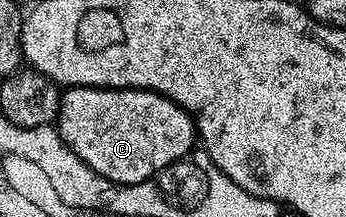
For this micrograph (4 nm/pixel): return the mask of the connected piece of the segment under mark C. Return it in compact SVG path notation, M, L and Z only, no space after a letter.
M68 87L59 98L59 115L57 117L57 127L59 136L65 142L65 146L69 150L73 150L73 154L77 154L77 158L81 158L81 162L85 162L85 166L89 166L97 174L101 174L107 180L113 181L115 184L146 184L152 178L155 178L159 171L169 166L171 163L182 161L187 151L197 144L197 129L195 121L191 118L191 113L185 111L181 106L174 104L169 98L165 98L156 92L145 92L141 88L77 88Z

